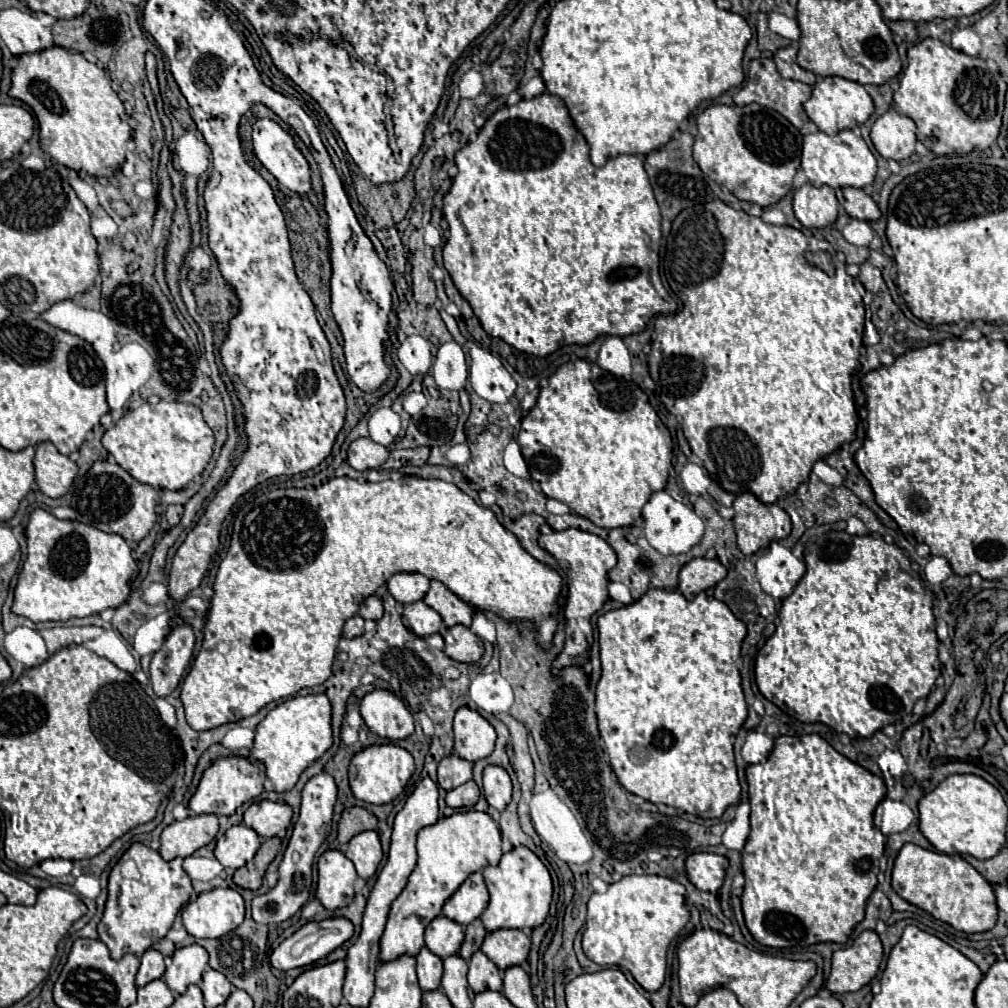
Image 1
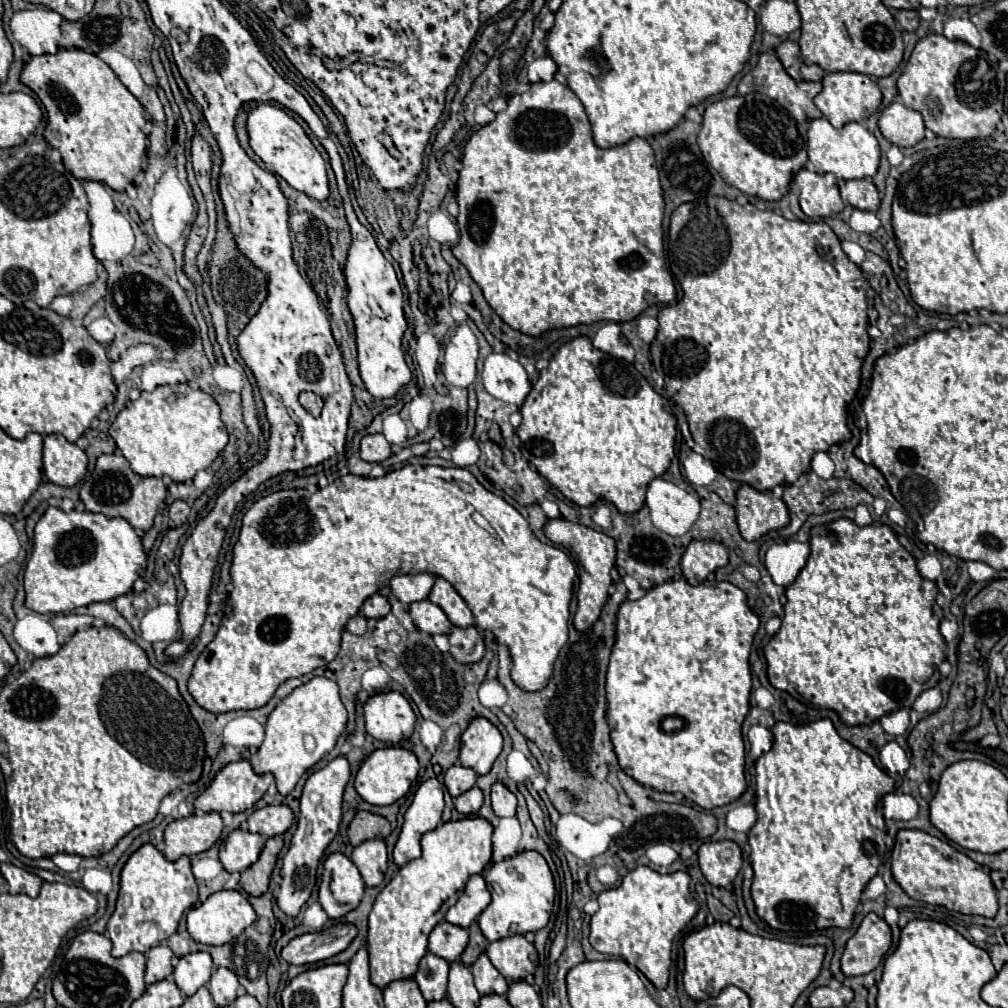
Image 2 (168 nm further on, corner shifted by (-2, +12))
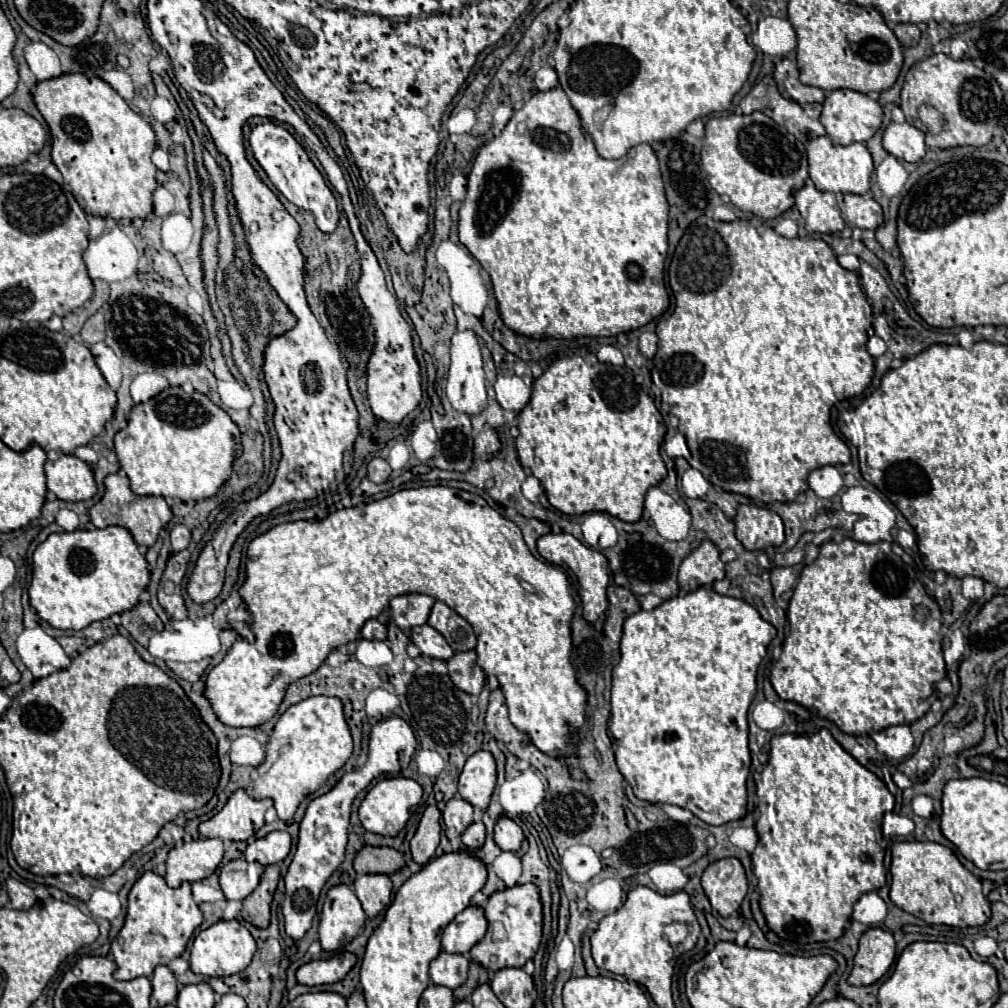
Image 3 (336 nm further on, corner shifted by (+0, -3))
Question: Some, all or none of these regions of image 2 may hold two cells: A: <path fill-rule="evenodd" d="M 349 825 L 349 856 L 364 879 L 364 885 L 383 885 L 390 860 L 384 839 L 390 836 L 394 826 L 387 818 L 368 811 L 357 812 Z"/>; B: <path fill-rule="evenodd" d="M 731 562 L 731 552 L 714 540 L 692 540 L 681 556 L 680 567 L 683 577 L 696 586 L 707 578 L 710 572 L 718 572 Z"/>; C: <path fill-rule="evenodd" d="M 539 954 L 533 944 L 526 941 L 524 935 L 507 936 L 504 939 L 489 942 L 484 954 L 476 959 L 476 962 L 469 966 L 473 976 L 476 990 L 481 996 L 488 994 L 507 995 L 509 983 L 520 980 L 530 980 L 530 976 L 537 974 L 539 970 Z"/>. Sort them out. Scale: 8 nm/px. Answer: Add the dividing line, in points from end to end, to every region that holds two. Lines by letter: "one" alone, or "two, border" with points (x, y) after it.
A: two, border (383, 839), (379, 837), (366, 839), (351, 848)
B: one
C: two, border (485, 952), (491, 964), (509, 982)

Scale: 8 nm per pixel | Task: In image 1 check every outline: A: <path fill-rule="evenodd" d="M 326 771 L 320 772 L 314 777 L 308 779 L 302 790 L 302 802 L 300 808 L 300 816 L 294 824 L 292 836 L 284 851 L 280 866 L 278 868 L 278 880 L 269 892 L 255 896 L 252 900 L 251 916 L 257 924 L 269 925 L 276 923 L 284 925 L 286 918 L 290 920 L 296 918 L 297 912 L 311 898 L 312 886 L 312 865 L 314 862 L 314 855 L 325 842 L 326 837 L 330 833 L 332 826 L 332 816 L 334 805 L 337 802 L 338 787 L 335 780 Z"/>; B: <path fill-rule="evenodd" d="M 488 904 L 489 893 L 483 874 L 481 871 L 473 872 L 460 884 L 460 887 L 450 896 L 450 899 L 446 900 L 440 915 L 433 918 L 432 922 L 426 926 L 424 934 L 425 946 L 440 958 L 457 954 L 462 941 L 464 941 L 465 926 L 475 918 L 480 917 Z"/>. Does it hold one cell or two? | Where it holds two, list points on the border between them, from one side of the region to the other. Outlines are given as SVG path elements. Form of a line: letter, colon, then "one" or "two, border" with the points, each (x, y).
A: one
B: two, border (441, 913), (453, 919), (464, 927)

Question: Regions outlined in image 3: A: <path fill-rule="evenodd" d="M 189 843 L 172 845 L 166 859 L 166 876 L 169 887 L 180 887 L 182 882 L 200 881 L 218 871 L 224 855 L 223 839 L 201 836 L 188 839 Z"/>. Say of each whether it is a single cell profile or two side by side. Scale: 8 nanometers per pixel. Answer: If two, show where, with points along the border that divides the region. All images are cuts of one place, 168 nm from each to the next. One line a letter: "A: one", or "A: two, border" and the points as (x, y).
A: one

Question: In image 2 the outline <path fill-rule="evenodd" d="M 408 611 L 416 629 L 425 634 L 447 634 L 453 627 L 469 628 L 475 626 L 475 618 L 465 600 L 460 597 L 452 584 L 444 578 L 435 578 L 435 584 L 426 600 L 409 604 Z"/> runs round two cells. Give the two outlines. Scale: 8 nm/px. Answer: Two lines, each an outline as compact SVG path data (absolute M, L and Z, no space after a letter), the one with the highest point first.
M435 578L434 587L427 600L430 600L444 611L453 627L469 628L475 626L475 618L468 604L460 597L452 584L444 578Z
M421 600L409 604L408 611L416 629L425 634L447 634L452 631L453 624L439 606L430 600Z

